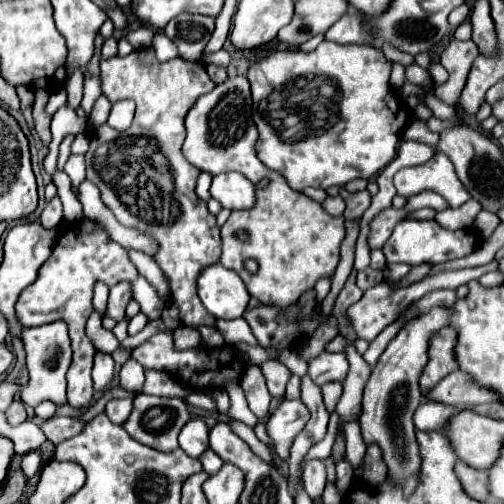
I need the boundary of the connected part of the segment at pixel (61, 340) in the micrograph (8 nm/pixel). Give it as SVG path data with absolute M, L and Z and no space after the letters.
M51 322L37 328L25 328L23 330L23 344L27 350L27 370L29 370L29 382L25 386L19 386L17 394L27 406L37 406L43 400L51 400L57 406L67 404L65 398L65 372L71 364L71 344L67 336L65 322Z

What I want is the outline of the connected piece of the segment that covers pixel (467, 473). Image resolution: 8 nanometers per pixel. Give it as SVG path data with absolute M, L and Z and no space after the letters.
M457 462L455 466L455 474L465 490L465 494L469 494L475 500L487 500L489 492L487 492L487 472L485 470L477 470L467 466L465 462Z

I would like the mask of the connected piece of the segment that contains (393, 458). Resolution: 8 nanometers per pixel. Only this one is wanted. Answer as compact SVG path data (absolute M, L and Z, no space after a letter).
M439 308L431 310L417 320L411 320L401 328L401 332L389 342L387 350L381 354L377 366L373 368L365 390L363 390L363 408L361 408L361 430L367 444L377 442L383 450L383 460L389 468L389 476L395 480L403 480L405 494L415 488L417 472L419 472L419 452L415 442L415 426L413 426L413 412L421 404L421 390L419 390L419 374L427 364L427 346L429 338L447 326L451 310Z

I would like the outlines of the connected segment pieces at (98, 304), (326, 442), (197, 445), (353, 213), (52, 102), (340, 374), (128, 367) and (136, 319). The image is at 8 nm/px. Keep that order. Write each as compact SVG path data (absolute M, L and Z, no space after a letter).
M97 282L97 286L95 286L95 296L93 296L93 306L95 306L95 310L97 310L101 316L105 316L105 302L107 302L107 294L105 294L103 290L107 290L107 286L101 284L101 282Z
M333 412L333 414L331 414L331 420L329 420L329 430L327 430L325 438L311 447L301 463L302 468L312 459L325 459L331 455L331 448L333 448L335 434L337 434L337 426L339 426L339 414Z
M191 418L179 434L179 446L191 458L199 458L203 454L203 450L209 448L207 432L209 432L209 428L201 418Z
M341 190L341 198L345 200L345 206L347 206L345 212L343 212L343 216L349 218L349 220L363 216L363 212L371 204L371 194L367 190L361 190L361 192L355 192L355 194L351 194L347 190Z
M57 88L57 90L53 90L53 92L49 94L49 102L47 102L47 106L45 106L45 112L47 112L49 116L53 116L53 114L57 112L57 108L63 106L65 102L67 102L67 92L65 92L65 88Z
M321 352L317 358L309 362L309 378L313 382L331 382L331 380L343 380L349 372L349 362L345 358L345 352Z
M129 358L121 372L119 372L119 378L121 378L121 388L125 390L135 390L135 392L141 392L141 386L143 386L143 380L145 380L145 374L143 374L143 366Z
M139 312L129 321L129 328L127 328L127 334L129 336L135 336L135 334L139 334L143 328L145 328L146 324L148 323L147 318Z

